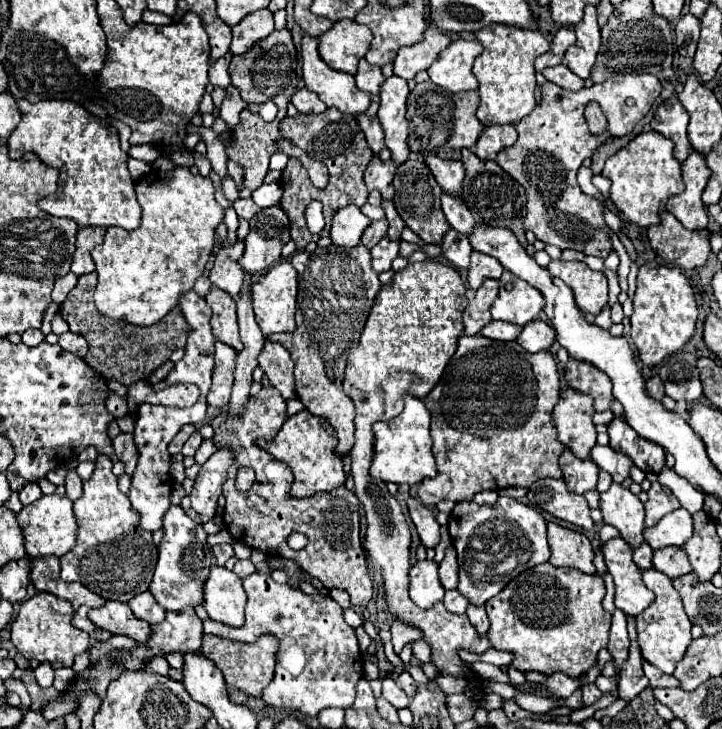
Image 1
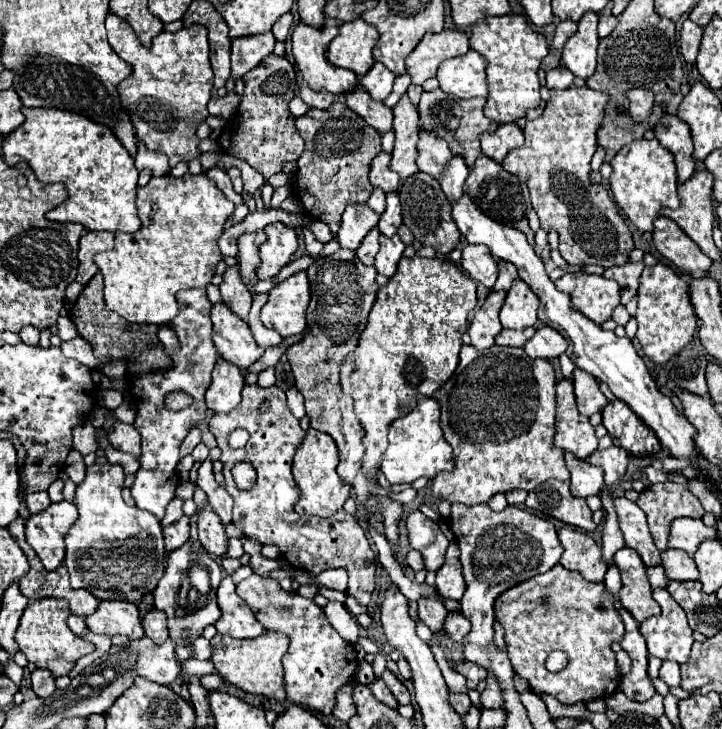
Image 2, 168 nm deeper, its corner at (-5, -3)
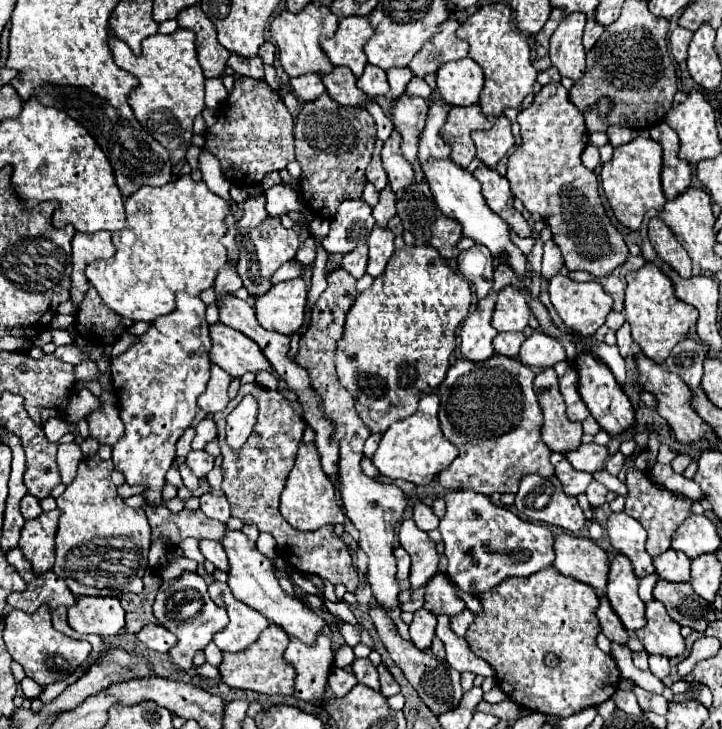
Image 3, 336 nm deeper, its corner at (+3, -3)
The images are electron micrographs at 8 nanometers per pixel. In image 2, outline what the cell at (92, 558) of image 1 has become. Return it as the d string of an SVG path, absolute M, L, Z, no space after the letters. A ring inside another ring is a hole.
M96 458L96 462L86 468L86 478L76 488L74 496L80 518L66 534L64 564L68 568L72 588L88 590L98 600L128 600L138 604L144 594L154 590L158 580L164 576L162 526L154 514L140 508L130 508L122 500L122 486L124 470L120 464L110 464L106 458ZM130 540L148 540L148 548L134 548L126 554L118 554ZM132 552L138 552L140 556L132 560L132 556L136 556Z

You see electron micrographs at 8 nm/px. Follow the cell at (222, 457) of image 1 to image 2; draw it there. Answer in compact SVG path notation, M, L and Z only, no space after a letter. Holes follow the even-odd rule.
M206 506L200 512L200 520L198 520L198 534L200 534L200 542L204 546L204 550L208 554L214 554L218 558L222 558L228 552L228 536L224 532L224 524L220 522L220 518L210 510L210 506Z

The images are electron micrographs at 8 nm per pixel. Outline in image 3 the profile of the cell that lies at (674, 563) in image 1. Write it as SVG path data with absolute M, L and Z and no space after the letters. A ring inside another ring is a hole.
M672 548L654 558L654 568L668 582L690 582L690 560Z

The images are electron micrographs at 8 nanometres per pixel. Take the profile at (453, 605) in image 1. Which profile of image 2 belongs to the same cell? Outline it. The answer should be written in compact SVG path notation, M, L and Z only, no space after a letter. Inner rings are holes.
M448 614L446 624L444 624L444 632L450 636L452 642L462 644L464 634L468 634L468 620L462 614Z

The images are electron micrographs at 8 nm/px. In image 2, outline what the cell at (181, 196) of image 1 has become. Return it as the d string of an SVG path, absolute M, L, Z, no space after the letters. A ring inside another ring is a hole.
M186 172L182 178L170 174L152 178L146 186L138 188L136 208L142 220L142 228L136 234L116 232L114 250L96 254L94 262L98 264L104 276L104 300L108 310L118 312L128 322L136 324L168 324L178 314L176 292L180 288L206 288L216 274L218 262L222 262L222 252L218 248L218 238L224 232L224 222L234 212L234 204L226 200L216 182L204 174L192 176Z

